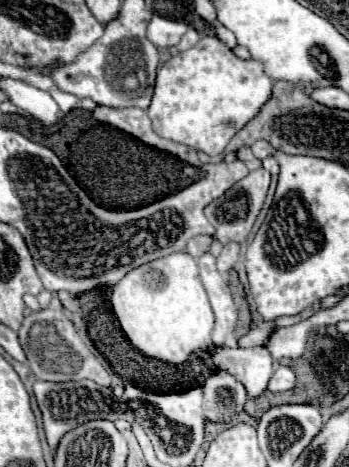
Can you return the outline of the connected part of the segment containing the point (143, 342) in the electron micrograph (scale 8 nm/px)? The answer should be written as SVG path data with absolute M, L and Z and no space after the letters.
M187 252L169 254L131 270L115 284L111 306L129 342L149 358L181 364L189 354L211 348L215 318L197 272L197 260Z

